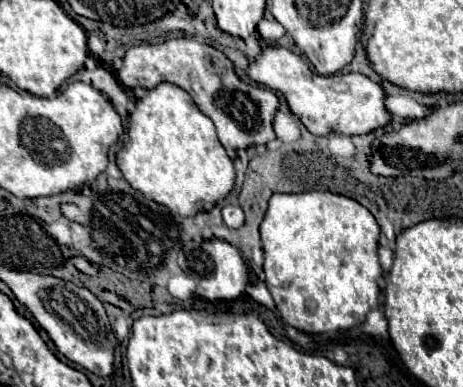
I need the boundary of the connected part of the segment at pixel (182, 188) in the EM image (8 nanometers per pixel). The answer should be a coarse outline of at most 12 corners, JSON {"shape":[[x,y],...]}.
{"shape":[[171,82],[137,100],[116,164],[181,216],[225,198],[233,162]]}

